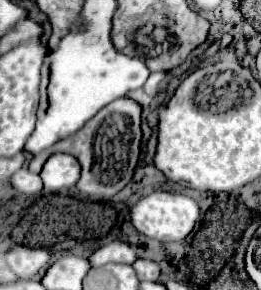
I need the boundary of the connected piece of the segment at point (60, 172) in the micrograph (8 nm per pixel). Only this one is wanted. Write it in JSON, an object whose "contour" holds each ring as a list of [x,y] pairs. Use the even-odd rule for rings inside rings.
{"contour":[[[63,153],[51,155],[41,171],[41,179],[45,183],[43,193],[59,193],[63,189],[71,189],[79,181],[79,175],[81,167],[75,157]]]}

